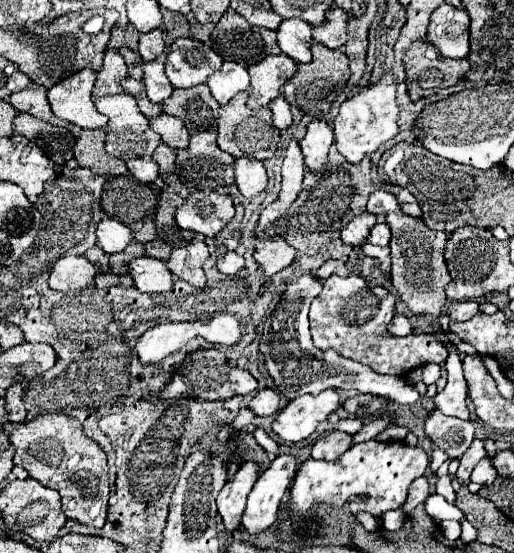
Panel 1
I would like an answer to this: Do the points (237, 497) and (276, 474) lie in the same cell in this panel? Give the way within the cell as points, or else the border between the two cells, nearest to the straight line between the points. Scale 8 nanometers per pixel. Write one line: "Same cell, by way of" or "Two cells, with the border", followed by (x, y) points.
Two cells, with the border (242, 528), (242, 516), (246, 509), (246, 502), (249, 493), (251, 493), (252, 491), (253, 485), (256, 483), (256, 480), (258, 479), (258, 476)

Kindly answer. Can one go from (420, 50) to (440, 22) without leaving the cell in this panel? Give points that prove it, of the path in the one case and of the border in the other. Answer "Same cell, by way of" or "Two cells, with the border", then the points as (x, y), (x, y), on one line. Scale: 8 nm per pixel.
Two cells, with the border (426, 40), (429, 43), (432, 43), (439, 50), (439, 53), (443, 55), (443, 57), (449, 59), (467, 58)

